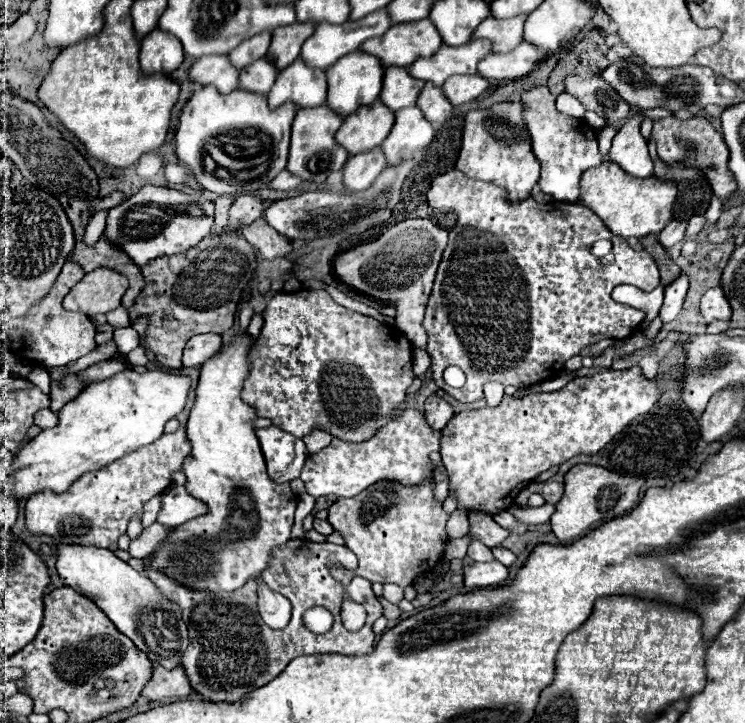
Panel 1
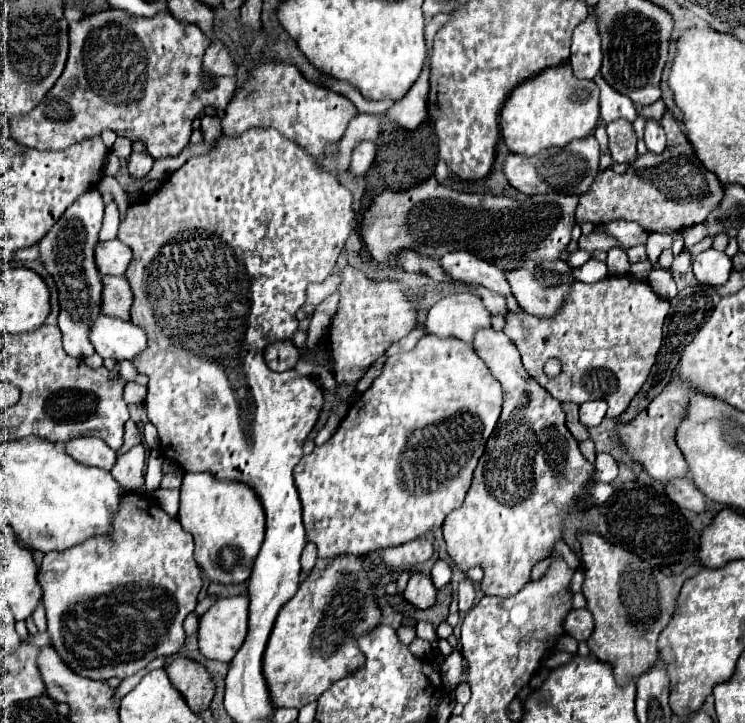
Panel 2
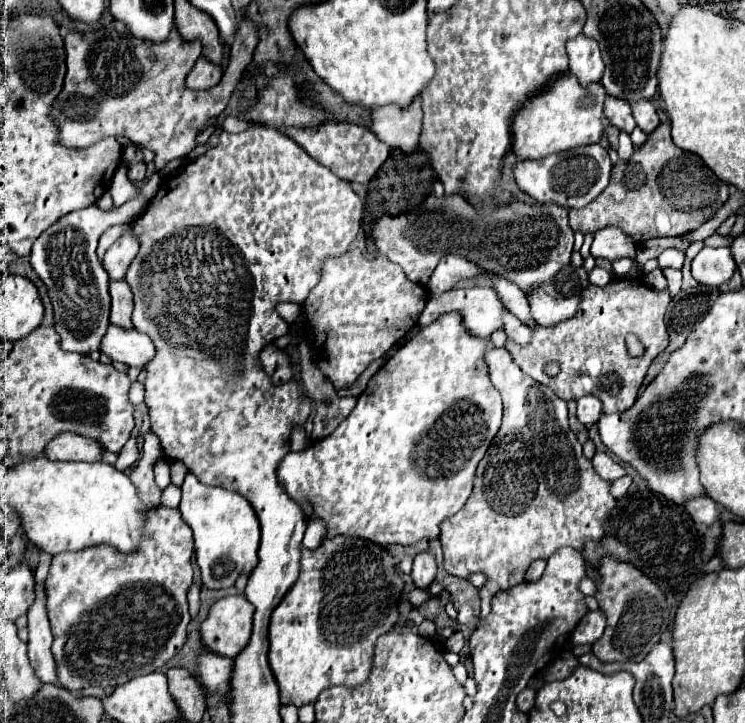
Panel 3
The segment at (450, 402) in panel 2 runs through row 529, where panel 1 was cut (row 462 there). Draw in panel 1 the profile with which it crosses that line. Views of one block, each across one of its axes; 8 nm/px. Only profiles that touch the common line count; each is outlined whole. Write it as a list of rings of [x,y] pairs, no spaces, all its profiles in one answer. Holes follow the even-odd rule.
[[[406,408],[396,420],[390,420],[366,442],[342,442],[332,438],[330,446],[306,458],[300,480],[306,484],[310,496],[352,498],[380,480],[400,482],[402,486],[418,486],[438,474],[438,466],[430,454],[438,452],[442,432],[432,430],[424,414],[416,408]]]

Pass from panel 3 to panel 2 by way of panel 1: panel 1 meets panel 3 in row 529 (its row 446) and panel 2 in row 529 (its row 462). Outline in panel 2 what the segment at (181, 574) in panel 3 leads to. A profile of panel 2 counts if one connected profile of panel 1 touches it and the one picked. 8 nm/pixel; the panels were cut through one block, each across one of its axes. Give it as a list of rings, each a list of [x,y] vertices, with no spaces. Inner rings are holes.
[[[124,492],[120,498],[120,508],[114,512],[112,516],[112,532],[110,534],[102,534],[102,536],[94,536],[84,540],[82,544],[64,550],[64,552],[48,552],[44,554],[40,572],[38,572],[38,582],[44,590],[44,608],[46,608],[46,618],[48,618],[48,634],[52,638],[52,646],[58,652],[58,656],[72,666],[72,670],[78,670],[78,674],[92,678],[92,680],[110,680],[112,676],[116,678],[128,678],[132,674],[136,674],[138,670],[146,668],[148,662],[152,662],[158,656],[172,656],[180,650],[180,646],[184,644],[184,630],[182,630],[182,622],[184,618],[196,608],[198,602],[198,592],[202,590],[202,576],[200,576],[200,568],[192,556],[194,552],[194,542],[192,542],[192,534],[188,534],[180,522],[176,518],[170,518],[156,502],[154,496],[150,494],[136,494],[136,492]]]

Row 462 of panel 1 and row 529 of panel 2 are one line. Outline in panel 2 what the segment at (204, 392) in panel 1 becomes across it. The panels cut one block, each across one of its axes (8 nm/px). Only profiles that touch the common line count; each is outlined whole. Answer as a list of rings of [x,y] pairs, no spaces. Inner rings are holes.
[[[208,472],[184,474],[178,520],[194,536],[194,558],[206,576],[220,584],[240,584],[252,574],[252,564],[264,542],[264,508],[250,486],[224,482]]]

